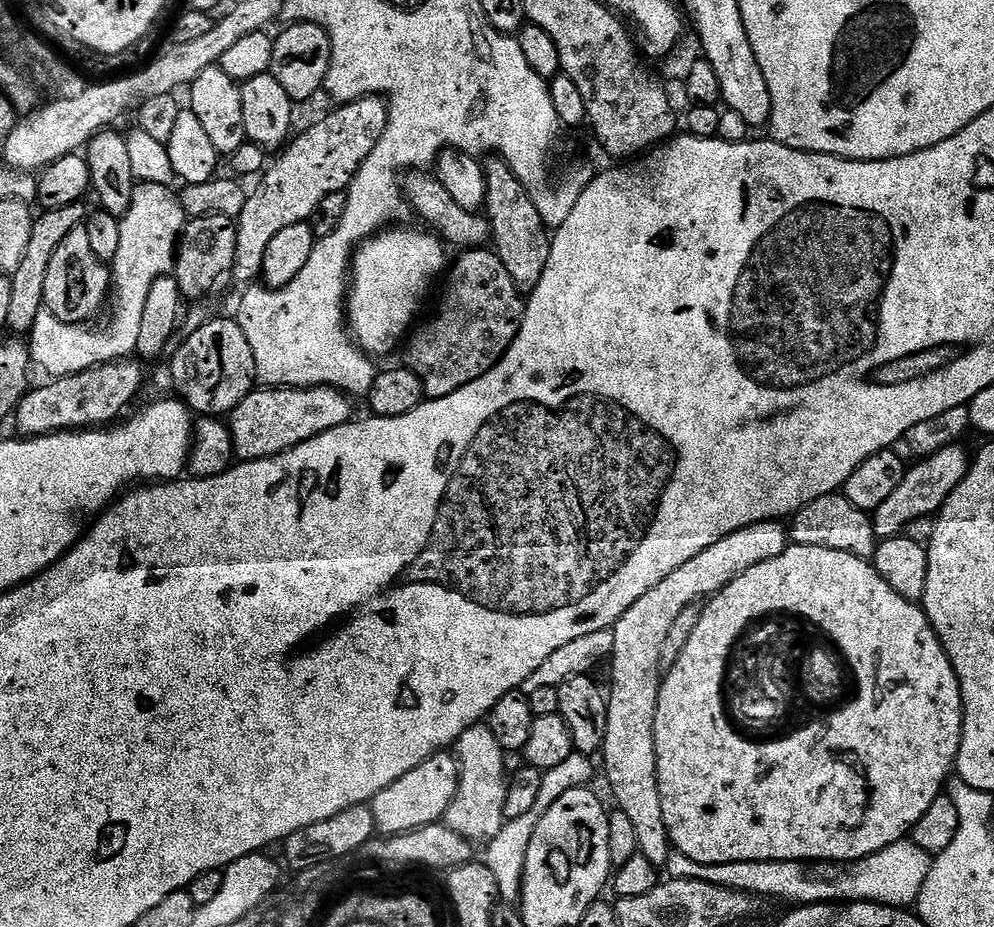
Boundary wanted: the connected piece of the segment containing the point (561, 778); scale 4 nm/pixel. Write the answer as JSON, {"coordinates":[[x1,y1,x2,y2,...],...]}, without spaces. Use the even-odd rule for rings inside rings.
{"coordinates":[[573,750,570,758,566,758,558,766,547,769,542,778,542,791,538,794,534,807,525,816,505,820,502,830,498,830,498,834,494,834,494,838,487,841,485,848,488,849,482,856,482,863,488,867,490,874,494,874,494,882,498,882,498,897,503,903,516,904,519,901,524,881,526,850,530,846,530,838,534,838,534,830,538,822,542,822,542,814,546,814,546,810,550,810,550,806,554,806,554,802,558,802,558,798,562,798,566,790,583,788,593,783,592,775,595,772,597,775,598,768,592,763,594,763,593,757,584,756,581,752]]}

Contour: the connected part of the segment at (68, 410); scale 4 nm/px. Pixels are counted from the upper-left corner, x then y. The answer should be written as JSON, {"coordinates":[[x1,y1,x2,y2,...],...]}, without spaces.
{"coordinates":[[129,358,100,364,76,375,57,377,46,386,31,389,20,400,14,421,24,431,21,433,25,437,49,436,51,432,92,430,97,426,111,425,121,419,122,410,137,396,144,382,141,365,141,361]]}

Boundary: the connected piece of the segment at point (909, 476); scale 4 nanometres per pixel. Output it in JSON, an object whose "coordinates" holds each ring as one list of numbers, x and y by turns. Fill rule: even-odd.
{"coordinates":[[957,442,938,450,933,456,926,456,915,461,916,465,909,467,904,473,902,483,894,489,894,494,878,506,872,516,872,525,877,537,887,538,901,535,914,518,935,517,941,506,954,494,954,490,966,478,970,467,970,452,963,448,963,443]]}

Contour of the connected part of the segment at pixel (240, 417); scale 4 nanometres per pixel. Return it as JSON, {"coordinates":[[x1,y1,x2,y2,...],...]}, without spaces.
{"coordinates":[[287,386,257,387,227,417,226,423,232,441,234,442,234,456,237,461,265,460,271,456,278,456,282,452,289,452,294,446,314,438,318,434,326,434,326,430,334,430,338,426,349,423,353,419,353,397,339,388,290,388]]}

